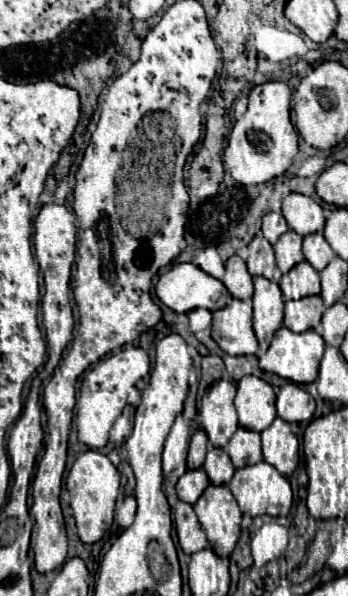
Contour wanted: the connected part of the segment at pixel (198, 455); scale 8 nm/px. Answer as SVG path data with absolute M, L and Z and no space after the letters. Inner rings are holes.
M196 431L190 439L190 449L188 449L188 469L200 469L208 451L208 439L204 431Z

